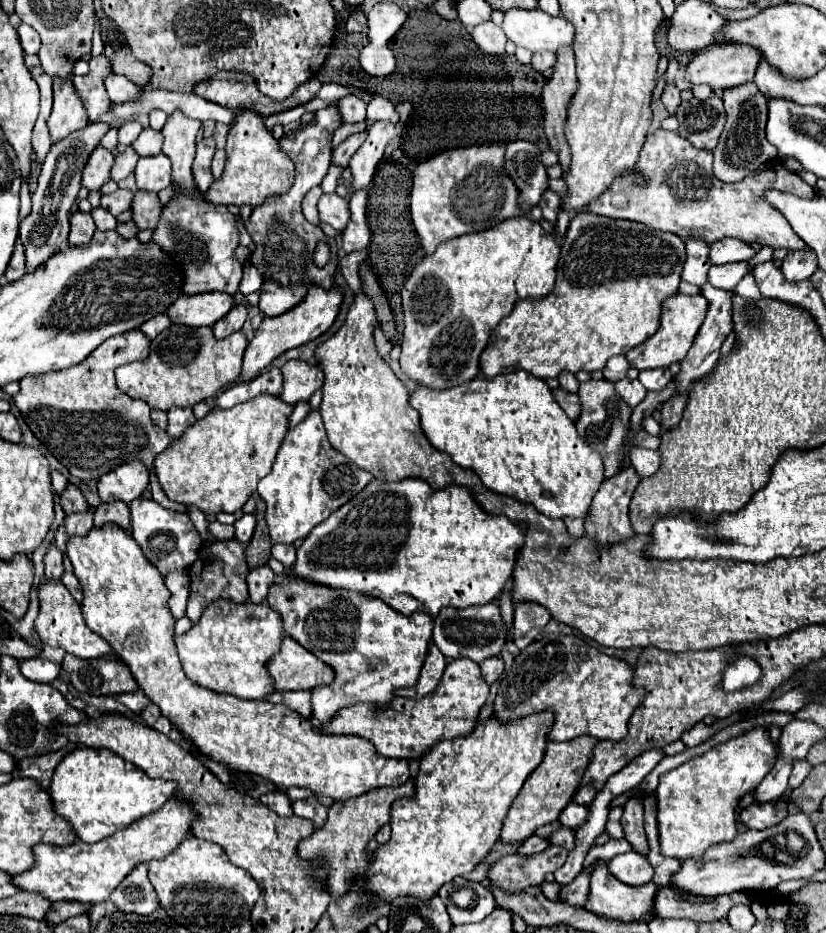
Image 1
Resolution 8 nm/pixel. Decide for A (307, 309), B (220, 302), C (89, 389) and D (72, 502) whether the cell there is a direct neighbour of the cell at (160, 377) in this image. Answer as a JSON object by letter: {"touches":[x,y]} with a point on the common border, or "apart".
{"A":{"touches":[241,362]},"B":{"touches":[191,325]},"C":{"touches":[126,394]},"D":"apart"}

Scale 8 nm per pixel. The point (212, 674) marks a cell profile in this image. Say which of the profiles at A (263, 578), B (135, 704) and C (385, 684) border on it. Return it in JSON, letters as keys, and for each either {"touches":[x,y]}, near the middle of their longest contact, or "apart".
{"A":{"touches":[255,603]},"B":"apart","C":{"touches":[277,614]}}

